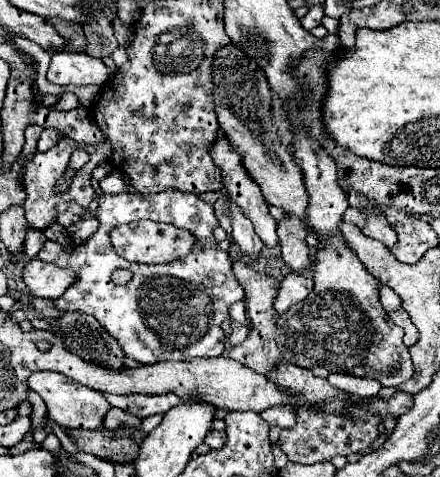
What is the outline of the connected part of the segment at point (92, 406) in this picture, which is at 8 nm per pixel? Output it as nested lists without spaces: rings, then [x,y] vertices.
[[[34,371],[28,379],[28,387],[34,389],[44,399],[48,407],[48,417],[66,429],[74,429],[74,427],[100,429],[102,417],[110,409],[110,403],[96,389],[84,387],[82,383],[76,383],[56,371]]]

